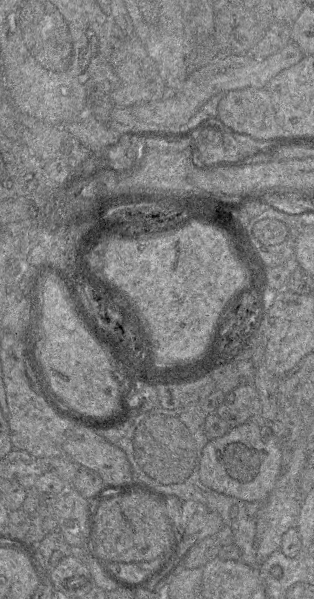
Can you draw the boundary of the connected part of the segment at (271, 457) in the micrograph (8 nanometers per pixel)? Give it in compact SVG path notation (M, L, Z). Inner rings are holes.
M259 421L231 428L224 436L209 440L200 460L199 478L206 487L244 502L263 503L282 471L282 448Z

